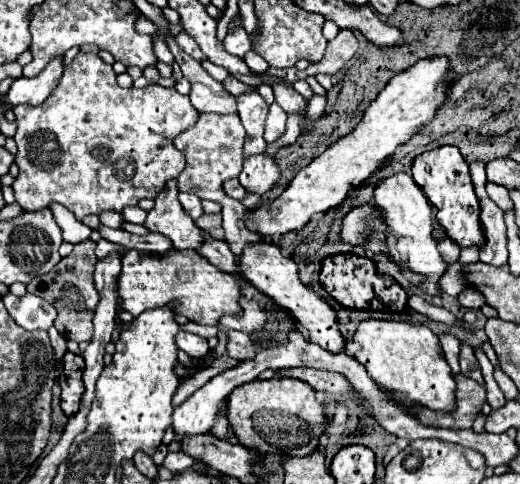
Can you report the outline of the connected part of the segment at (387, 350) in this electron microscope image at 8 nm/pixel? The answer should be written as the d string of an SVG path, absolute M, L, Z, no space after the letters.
M364 319L360 321L354 341L360 345L356 359L366 367L370 379L384 391L392 393L400 403L422 403L428 409L452 411L456 383L452 369L444 359L440 341L426 325L412 325L408 321L394 319Z

